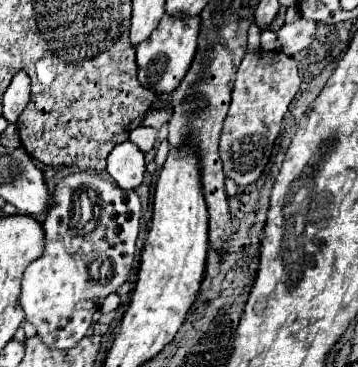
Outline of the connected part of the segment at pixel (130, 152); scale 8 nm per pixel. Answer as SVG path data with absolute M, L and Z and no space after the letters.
M131 141L119 143L107 157L107 173L121 189L135 189L145 175L145 159L137 145Z

